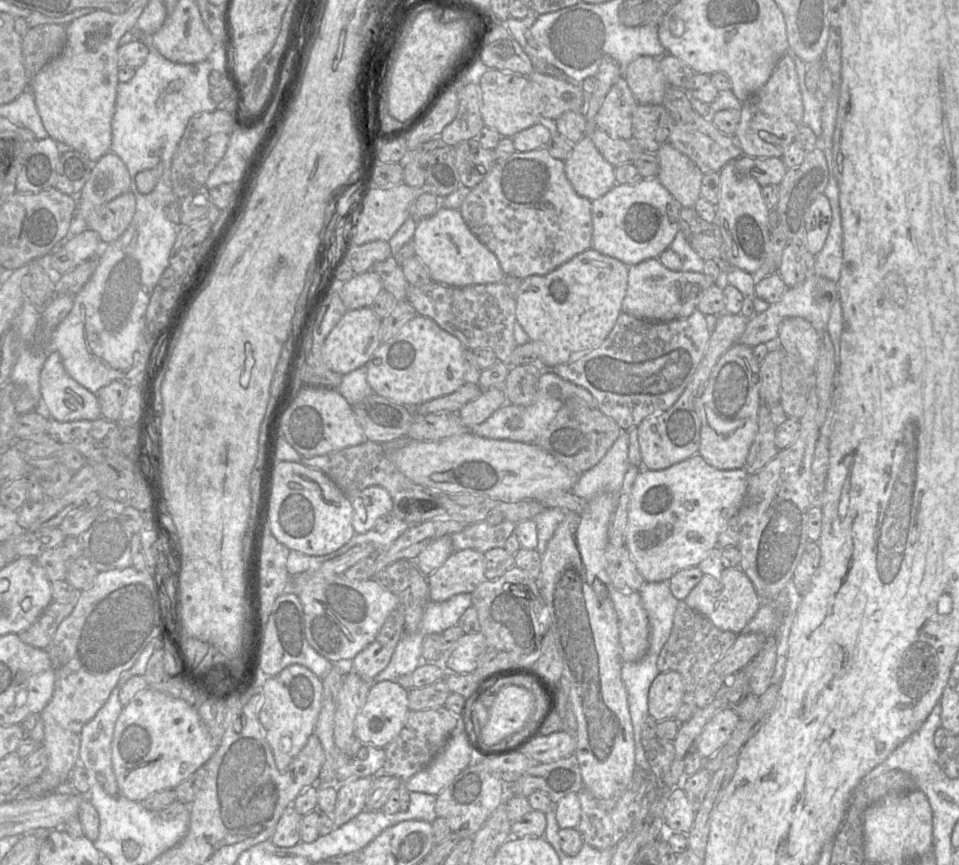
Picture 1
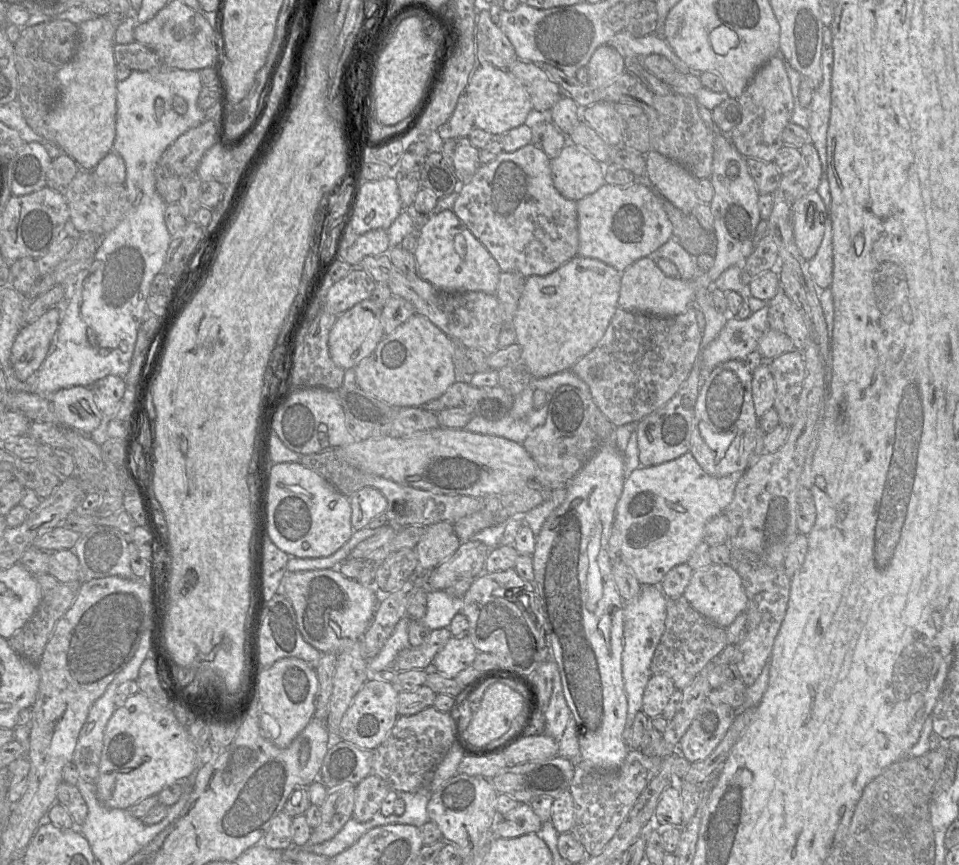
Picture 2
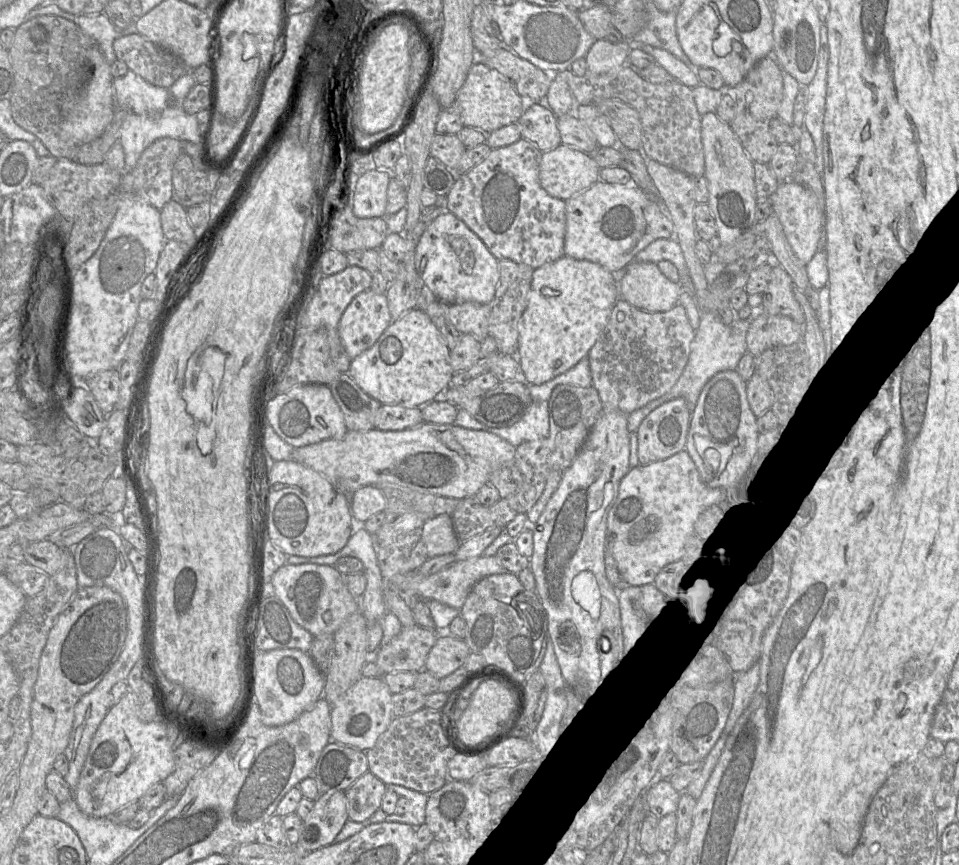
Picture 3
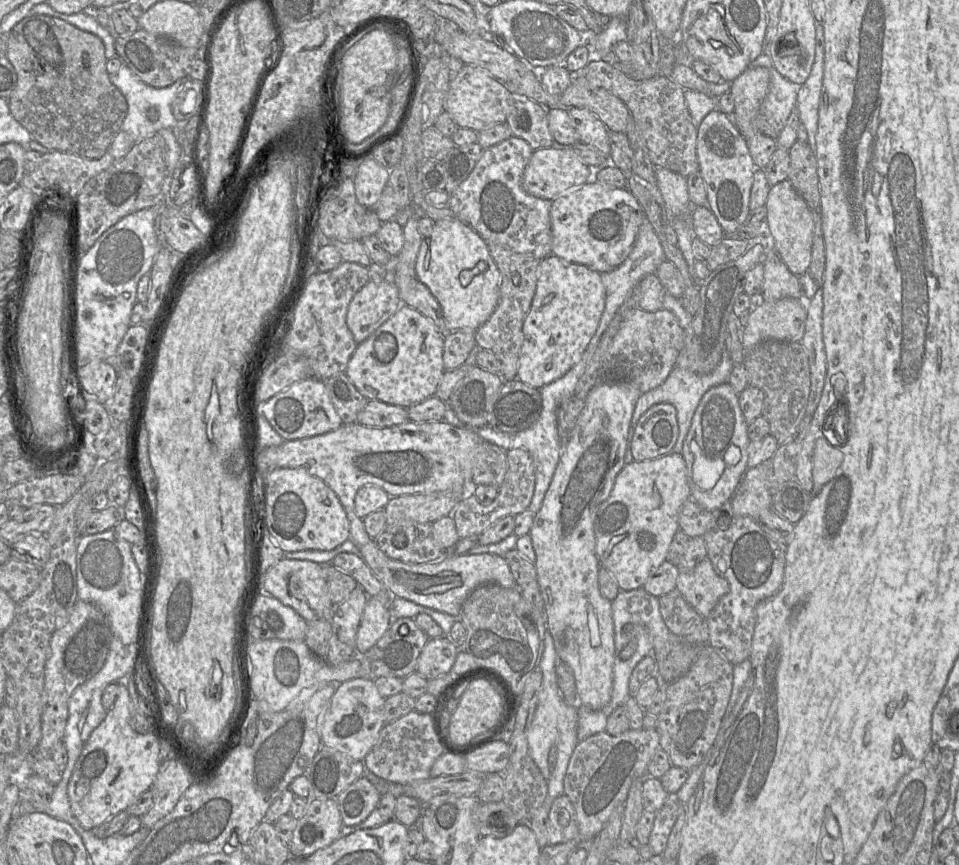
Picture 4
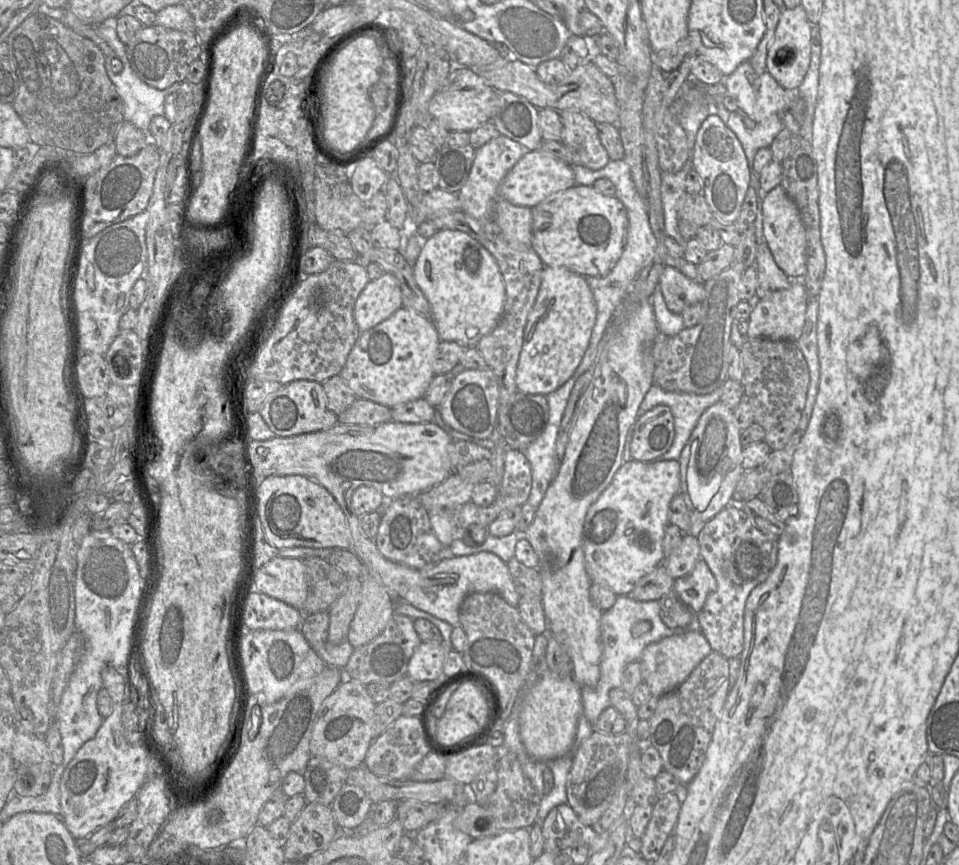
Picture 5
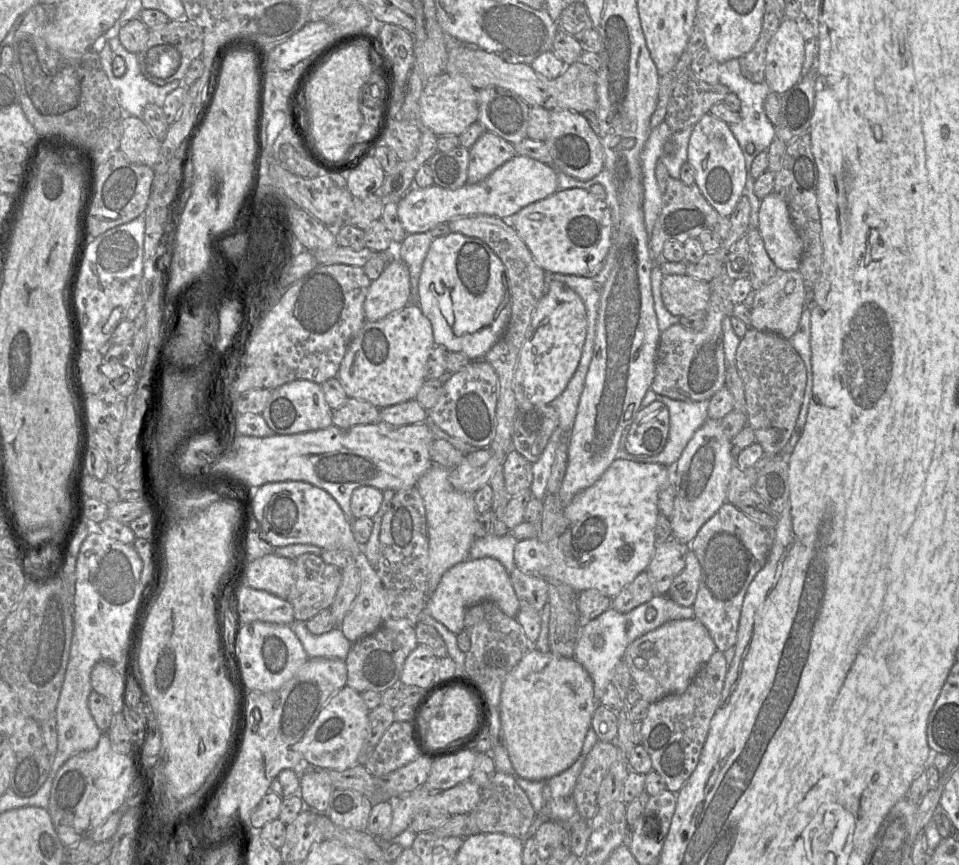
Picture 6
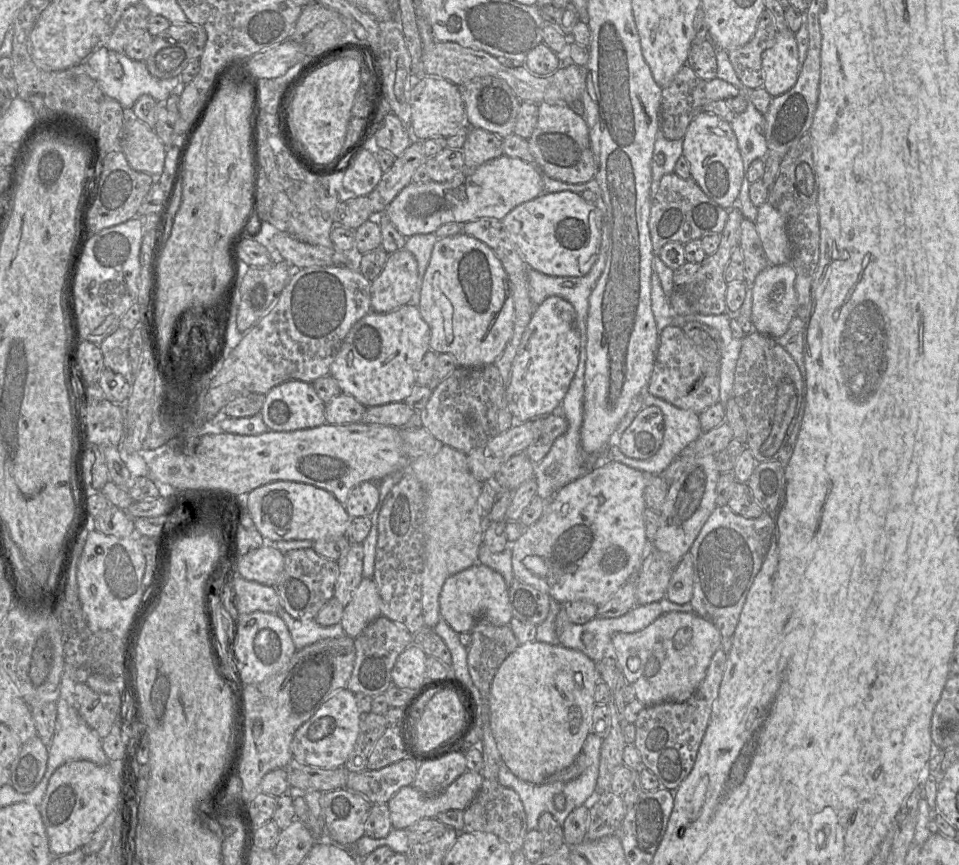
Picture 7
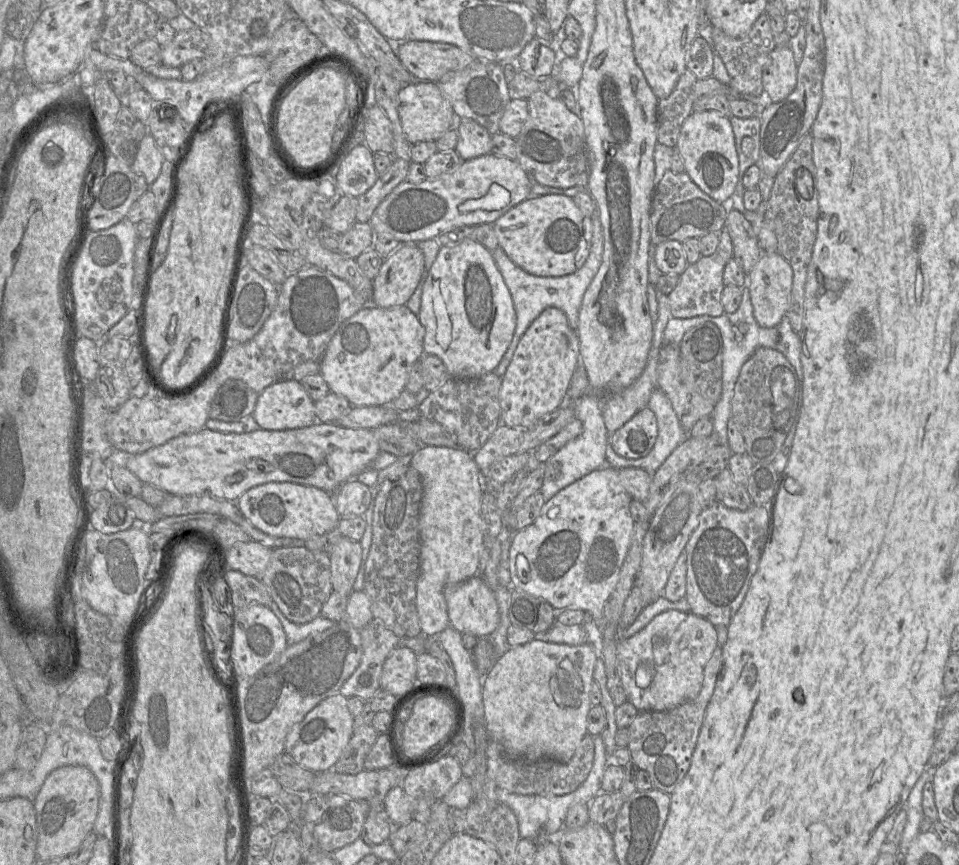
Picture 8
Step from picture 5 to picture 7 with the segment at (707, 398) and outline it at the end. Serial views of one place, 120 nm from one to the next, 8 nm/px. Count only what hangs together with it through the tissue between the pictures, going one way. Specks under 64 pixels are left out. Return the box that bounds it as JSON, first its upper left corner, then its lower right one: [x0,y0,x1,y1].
[609,392,702,475]

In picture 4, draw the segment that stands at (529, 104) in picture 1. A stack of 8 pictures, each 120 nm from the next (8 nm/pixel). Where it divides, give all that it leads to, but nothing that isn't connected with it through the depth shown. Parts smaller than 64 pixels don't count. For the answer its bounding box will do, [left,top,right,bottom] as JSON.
[444,64,514,132]

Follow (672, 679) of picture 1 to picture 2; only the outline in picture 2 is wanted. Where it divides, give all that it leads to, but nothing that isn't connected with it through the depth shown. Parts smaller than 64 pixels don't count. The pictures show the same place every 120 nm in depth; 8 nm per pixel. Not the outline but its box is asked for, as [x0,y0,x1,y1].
[642,674,675,718]

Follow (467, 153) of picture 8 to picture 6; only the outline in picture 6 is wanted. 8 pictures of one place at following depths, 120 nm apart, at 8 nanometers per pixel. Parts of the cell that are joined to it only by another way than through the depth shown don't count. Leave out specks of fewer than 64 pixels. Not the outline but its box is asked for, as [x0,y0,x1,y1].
[467,132,516,184]

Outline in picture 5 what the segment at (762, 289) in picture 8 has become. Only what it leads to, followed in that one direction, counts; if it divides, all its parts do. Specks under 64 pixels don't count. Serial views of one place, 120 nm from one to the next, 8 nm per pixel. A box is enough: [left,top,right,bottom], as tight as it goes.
[746,281,809,340]

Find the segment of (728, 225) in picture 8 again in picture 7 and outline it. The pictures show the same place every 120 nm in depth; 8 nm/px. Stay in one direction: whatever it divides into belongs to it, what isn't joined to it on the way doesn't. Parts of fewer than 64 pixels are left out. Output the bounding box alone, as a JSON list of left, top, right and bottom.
[739,218,770,285]

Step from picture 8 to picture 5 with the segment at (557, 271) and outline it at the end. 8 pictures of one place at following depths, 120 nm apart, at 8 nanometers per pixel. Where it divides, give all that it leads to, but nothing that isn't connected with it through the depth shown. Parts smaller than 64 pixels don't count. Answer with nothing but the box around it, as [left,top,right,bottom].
[532,185,628,276]

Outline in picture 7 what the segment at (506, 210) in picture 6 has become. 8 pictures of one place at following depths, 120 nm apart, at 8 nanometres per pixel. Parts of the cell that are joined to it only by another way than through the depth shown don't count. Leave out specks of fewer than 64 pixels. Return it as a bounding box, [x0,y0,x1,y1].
[385,155,544,237]

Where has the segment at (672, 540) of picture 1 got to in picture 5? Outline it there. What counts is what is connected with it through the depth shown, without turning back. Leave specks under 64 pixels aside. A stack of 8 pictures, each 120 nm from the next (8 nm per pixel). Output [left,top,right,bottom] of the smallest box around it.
[583,460,680,596]

